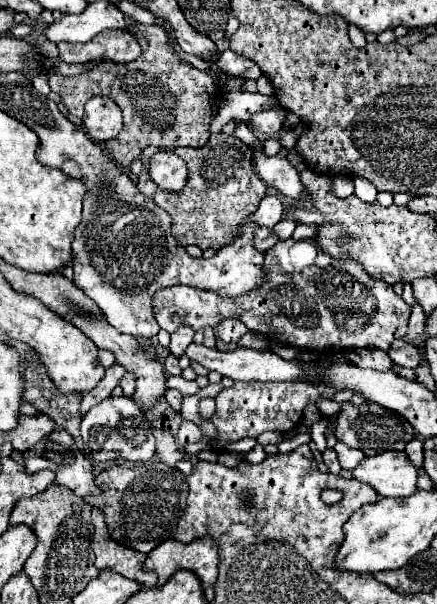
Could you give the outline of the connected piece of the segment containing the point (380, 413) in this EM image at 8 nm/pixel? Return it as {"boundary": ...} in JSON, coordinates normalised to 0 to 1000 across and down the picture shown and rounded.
{"boundary":[[[785,666],[776,685],[771,685],[771,705],[767,705],[767,719],[780,732],[789,732],[803,742],[822,742],[831,745],[835,755],[858,755],[886,745],[899,748],[918,748],[922,738],[950,725],[950,712],[945,705],[927,695],[913,692],[913,685],[867,672],[867,669],[831,669],[831,672],[803,672],[799,666]]]}

